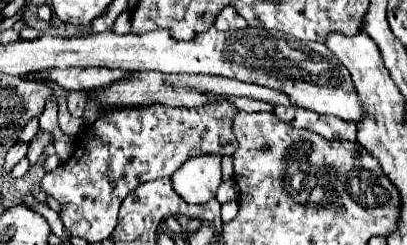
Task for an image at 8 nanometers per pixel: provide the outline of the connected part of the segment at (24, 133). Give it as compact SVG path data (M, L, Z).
M33 118L24 128L16 132L16 142L30 143L32 138L37 134L38 128L39 118Z

